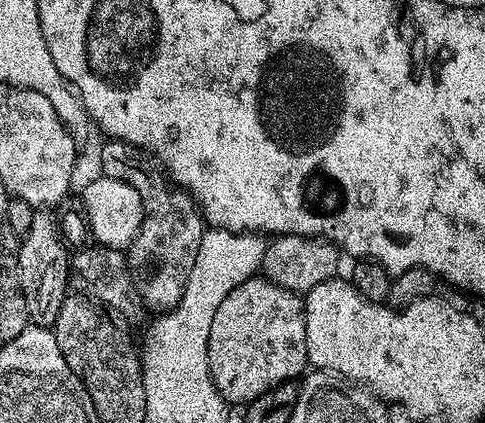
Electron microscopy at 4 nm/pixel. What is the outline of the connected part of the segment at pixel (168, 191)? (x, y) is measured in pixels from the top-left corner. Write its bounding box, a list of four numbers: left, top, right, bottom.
[98,139,205,310]

